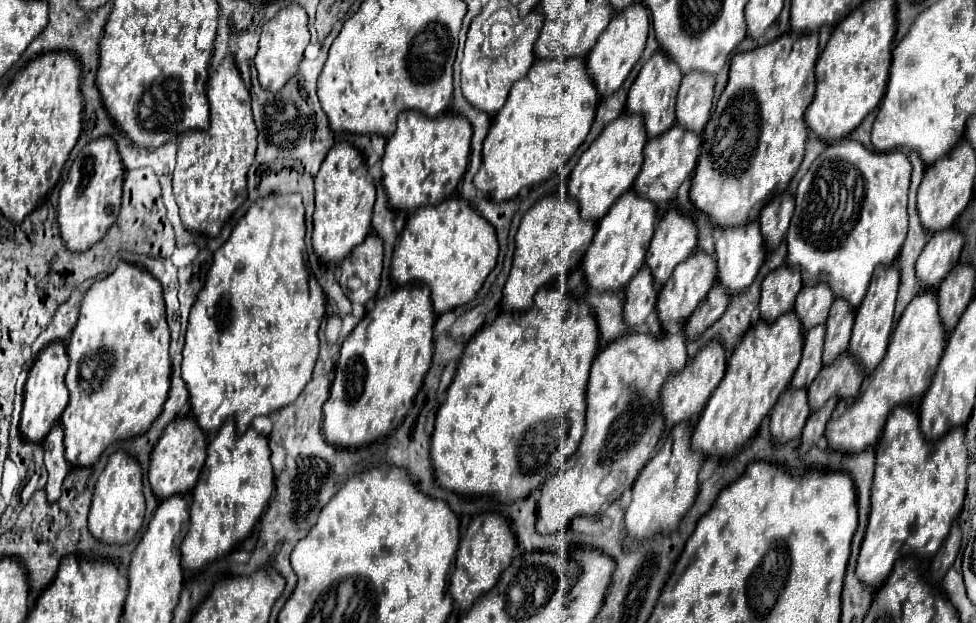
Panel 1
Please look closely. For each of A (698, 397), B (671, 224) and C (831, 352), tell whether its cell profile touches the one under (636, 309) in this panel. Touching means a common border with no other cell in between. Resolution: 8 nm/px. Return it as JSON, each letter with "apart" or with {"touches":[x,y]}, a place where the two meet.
{"A":"apart","B":{"touches":[652,277]},"C":"apart"}

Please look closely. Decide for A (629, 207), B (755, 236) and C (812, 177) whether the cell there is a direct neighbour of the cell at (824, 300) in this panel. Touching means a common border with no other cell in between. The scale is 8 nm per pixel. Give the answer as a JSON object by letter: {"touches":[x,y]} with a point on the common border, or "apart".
{"A":"apart","B":"apart","C":{"touches":[825,283]}}

